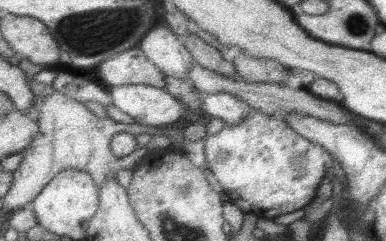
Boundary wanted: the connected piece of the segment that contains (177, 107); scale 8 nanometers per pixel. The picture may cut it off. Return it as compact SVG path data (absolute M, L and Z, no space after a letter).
M144 84L114 86L108 88L108 92L112 104L142 126L170 126L186 110L186 106L166 90Z

